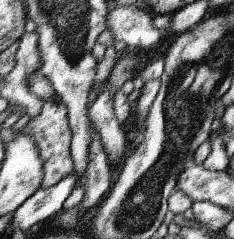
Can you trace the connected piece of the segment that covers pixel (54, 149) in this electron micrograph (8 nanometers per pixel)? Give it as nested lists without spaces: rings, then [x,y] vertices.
[[[43,102],[39,114],[31,118],[23,130],[19,132],[21,136],[31,136],[33,144],[37,146],[37,154],[43,162],[43,180],[41,188],[51,188],[57,182],[61,182],[65,176],[71,176],[73,170],[73,160],[71,160],[71,128],[67,120],[67,108],[63,102]]]

